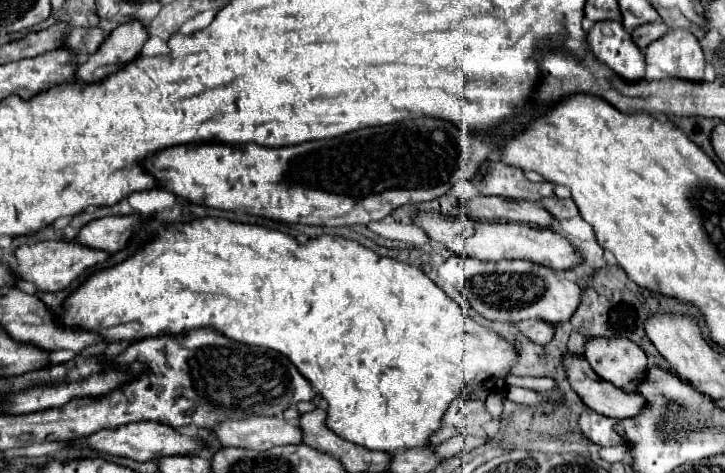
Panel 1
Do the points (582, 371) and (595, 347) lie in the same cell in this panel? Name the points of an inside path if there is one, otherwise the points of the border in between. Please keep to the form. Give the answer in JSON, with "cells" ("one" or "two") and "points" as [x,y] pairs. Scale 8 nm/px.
{"cells":"two","points":[[583,355],[600,378],[611,382],[616,388],[625,389],[625,391],[635,391]]}

